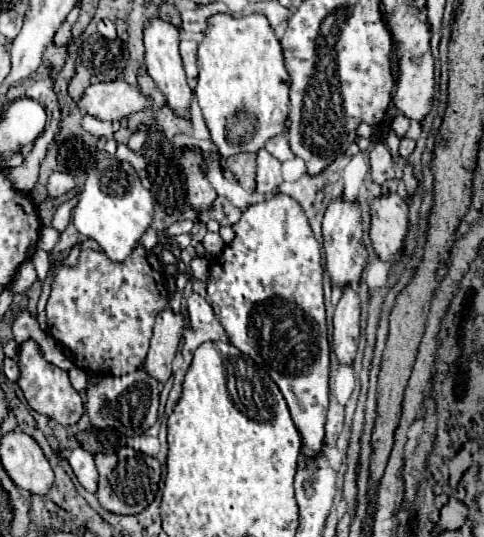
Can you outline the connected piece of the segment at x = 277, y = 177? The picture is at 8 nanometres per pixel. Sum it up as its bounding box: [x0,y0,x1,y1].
[256,150,282,196]

